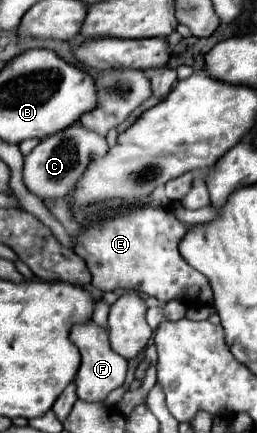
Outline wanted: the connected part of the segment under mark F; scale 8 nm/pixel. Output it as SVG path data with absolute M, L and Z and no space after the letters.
M93 320L81 326L73 326L71 330L71 340L81 352L81 366L75 376L75 386L77 386L77 396L83 402L103 402L107 394L125 382L127 374L127 360L121 358L111 346L109 346L109 334L99 328Z

